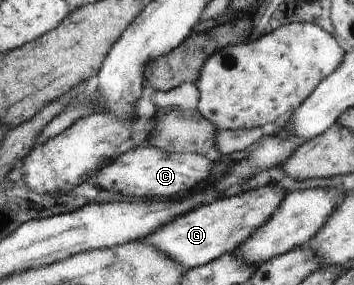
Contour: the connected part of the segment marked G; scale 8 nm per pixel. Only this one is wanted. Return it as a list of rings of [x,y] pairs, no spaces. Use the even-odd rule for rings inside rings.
[[[265,185],[233,196],[221,197],[185,213],[183,217],[173,219],[165,227],[151,233],[144,239],[144,243],[149,243],[159,253],[183,265],[185,269],[203,266],[222,255],[238,250],[241,243],[247,241],[249,235],[253,235],[253,231],[257,231],[273,217],[273,213],[279,209],[287,194],[288,192],[281,187]]]

